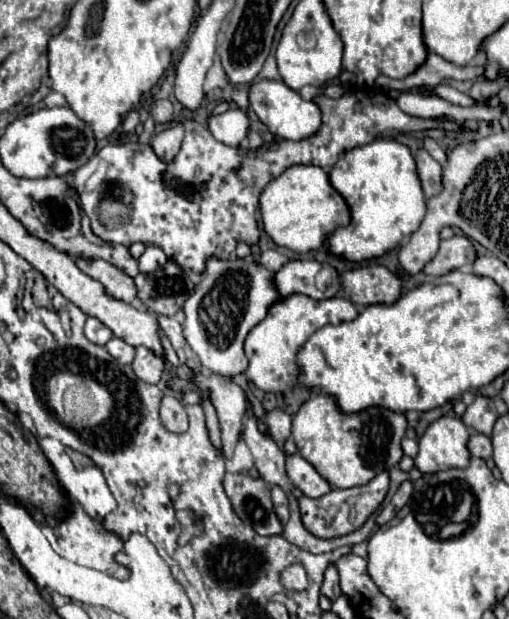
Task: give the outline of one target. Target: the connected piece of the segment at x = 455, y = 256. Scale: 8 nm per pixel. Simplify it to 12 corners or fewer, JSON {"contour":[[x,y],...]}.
{"contour":[[465,235],[441,241],[423,273],[439,277],[475,257]]}

